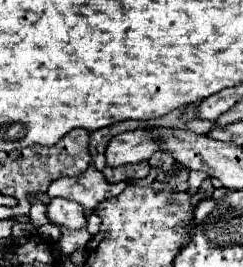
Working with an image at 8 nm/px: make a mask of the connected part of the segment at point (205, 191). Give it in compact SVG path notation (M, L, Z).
M206 179L204 183L202 183L202 187L198 189L198 192L192 197L192 204L196 206L200 201L212 197L212 191L214 191L214 187L212 187L212 183L210 183L210 179Z

